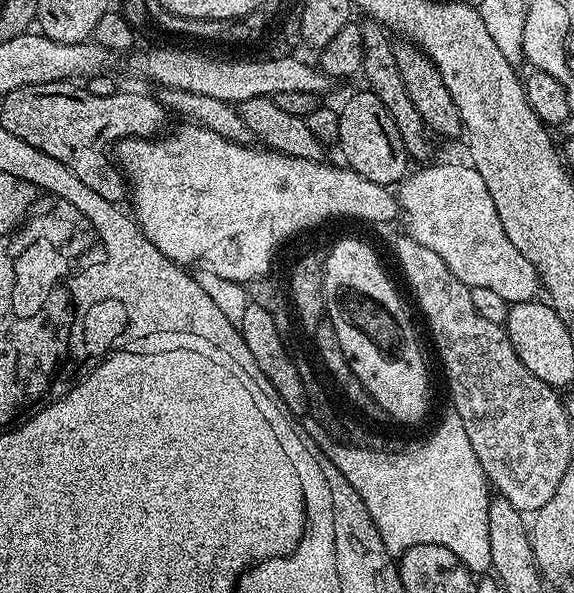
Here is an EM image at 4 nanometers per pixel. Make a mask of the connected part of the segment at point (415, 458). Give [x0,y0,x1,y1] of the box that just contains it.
[300,409,490,573]

